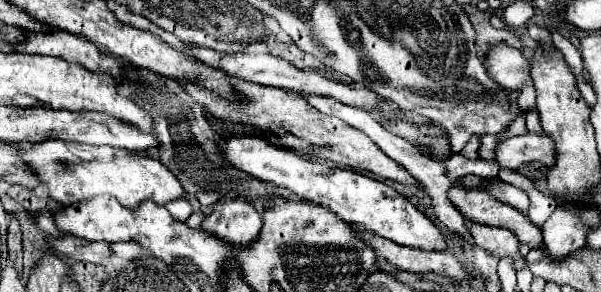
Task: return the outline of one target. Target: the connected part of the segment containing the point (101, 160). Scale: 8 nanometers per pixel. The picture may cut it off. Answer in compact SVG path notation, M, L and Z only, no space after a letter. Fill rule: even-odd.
M46 139L42 143L34 143L30 149L22 149L20 159L36 171L38 179L48 187L49 196L62 205L76 203L78 199L86 197L90 199L98 193L116 197L124 207L136 207L144 199L166 205L172 199L186 197L174 173L168 171L158 159L116 147L78 145L62 139Z

